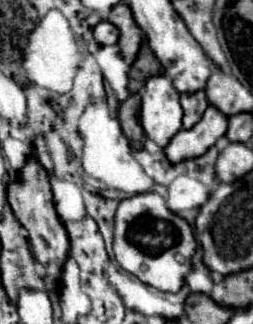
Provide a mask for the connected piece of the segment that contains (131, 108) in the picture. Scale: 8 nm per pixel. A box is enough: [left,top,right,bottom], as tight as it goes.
[119,93,147,151]

